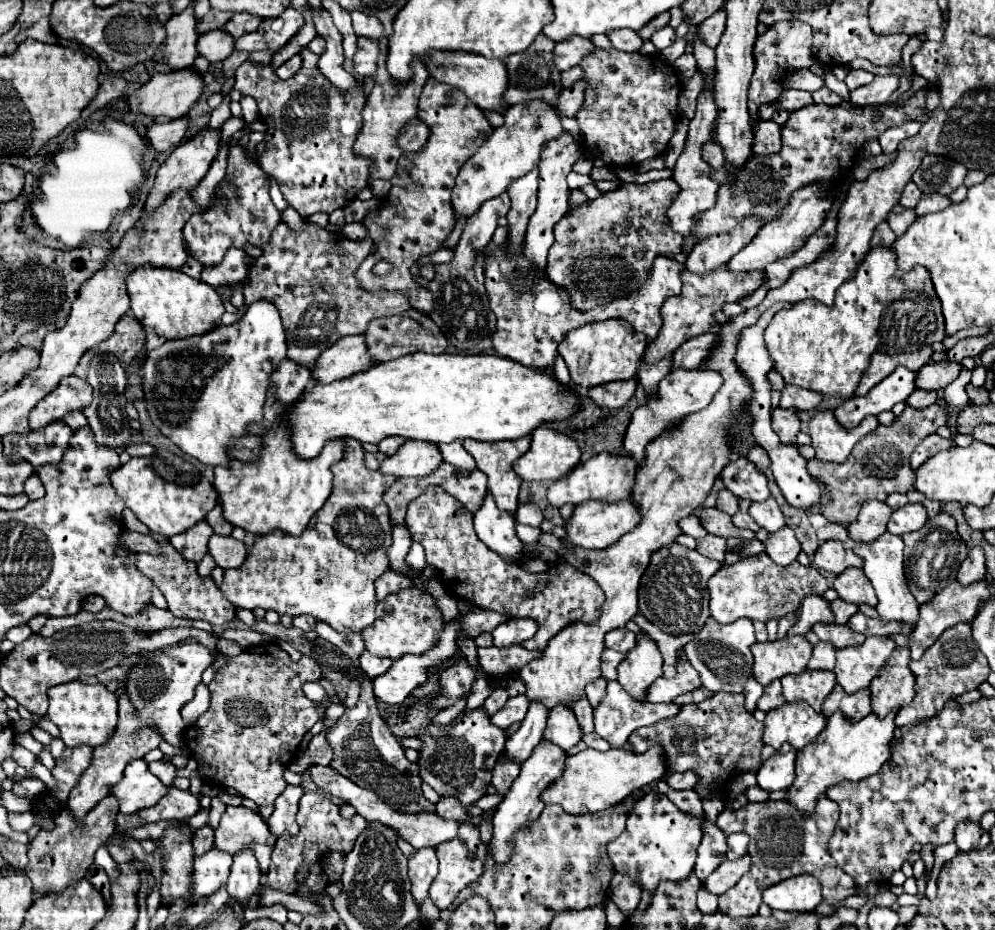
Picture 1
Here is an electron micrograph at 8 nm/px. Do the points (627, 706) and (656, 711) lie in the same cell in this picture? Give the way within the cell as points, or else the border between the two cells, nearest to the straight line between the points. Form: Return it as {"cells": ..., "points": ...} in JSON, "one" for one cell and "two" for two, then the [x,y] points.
{"cells":"one","points":[[638,708]]}

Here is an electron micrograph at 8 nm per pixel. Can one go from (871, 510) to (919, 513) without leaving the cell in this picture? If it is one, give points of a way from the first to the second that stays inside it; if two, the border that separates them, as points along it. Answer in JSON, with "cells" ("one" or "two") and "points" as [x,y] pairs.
{"cells":"two","points":[[887,532],[887,524],[890,520],[890,517],[892,516],[893,510]]}

